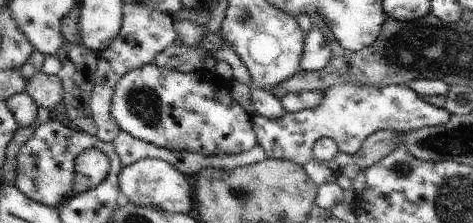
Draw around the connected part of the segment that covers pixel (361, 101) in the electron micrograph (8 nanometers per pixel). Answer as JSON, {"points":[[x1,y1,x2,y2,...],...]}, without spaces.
{"points":[[339,84,323,93,322,103,316,108,287,113,280,120,270,120,255,113,252,126,267,158,291,160,300,166,313,159,315,142,330,137,337,142,338,151,355,155,364,139,379,130,407,133,429,126,442,126,450,120,450,111,421,99,417,92,405,86,374,88,359,84]]}

